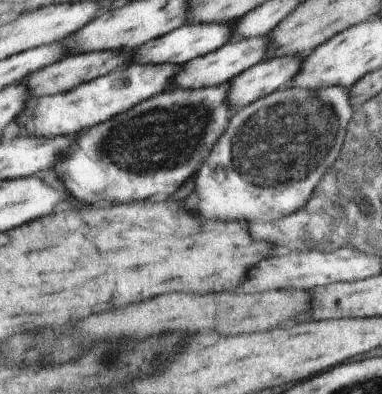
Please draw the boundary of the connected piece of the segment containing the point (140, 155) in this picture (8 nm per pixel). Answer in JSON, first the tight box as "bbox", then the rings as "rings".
{"bbox":[54,83,237,203],"rings":[[[230,83],[223,84],[212,88],[201,88],[198,90],[167,90],[159,95],[146,99],[144,102],[135,105],[129,111],[116,115],[106,122],[87,128],[79,134],[76,134],[70,148],[67,148],[60,157],[60,160],[54,165],[59,173],[59,179],[63,181],[65,189],[71,189],[71,193],[77,199],[83,199],[87,203],[133,203],[133,201],[145,201],[145,199],[153,199],[157,195],[173,195],[179,187],[183,187],[189,179],[193,179],[199,168],[205,164],[206,159],[213,152],[214,145],[218,143],[218,139],[224,135],[226,129],[231,125],[231,119],[237,112],[229,103],[230,100]]]}

